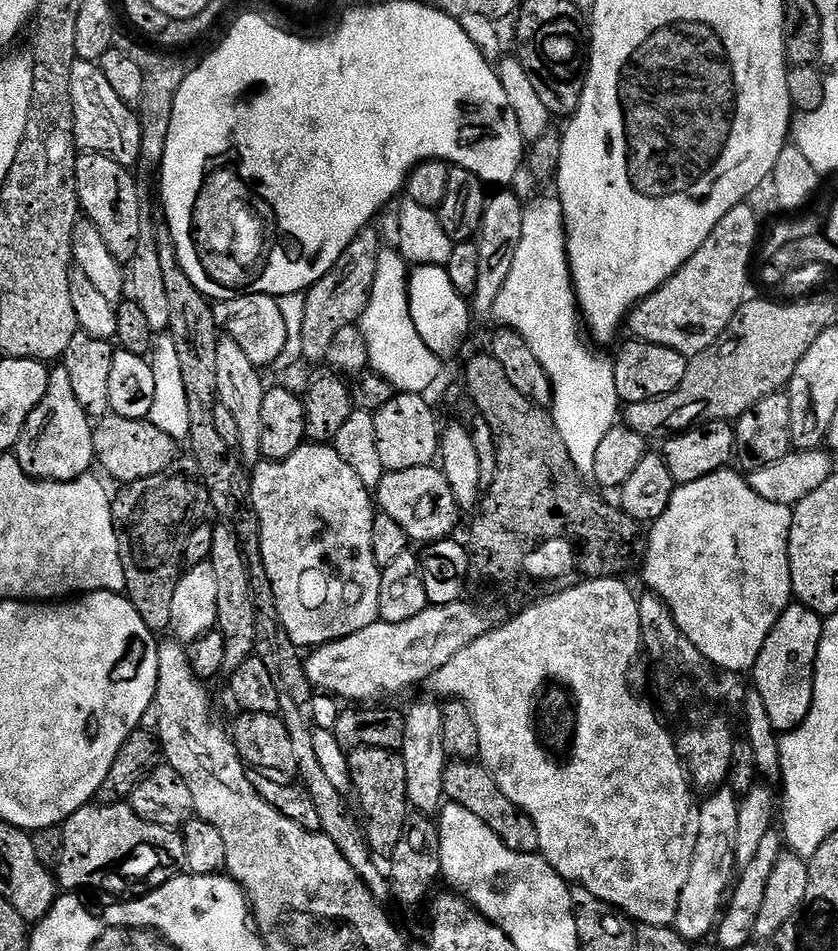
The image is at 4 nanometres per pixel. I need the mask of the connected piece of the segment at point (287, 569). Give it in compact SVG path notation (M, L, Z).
M305 442L290 458L285 460L269 460L261 462L251 469L252 501L254 510L258 514L260 523L260 553L262 562L266 566L266 574L270 578L270 586L274 590L274 602L278 610L278 618L290 634L290 642L294 642L301 650L320 648L335 640L346 638L350 634L358 634L358 630L366 630L366 626L377 623L380 620L380 607L378 606L378 594L380 593L380 574L382 569L378 562L374 562L374 522L378 515L374 507L374 496L369 488L362 486L362 478L342 462L342 458L336 452L335 447L326 444L314 444Z

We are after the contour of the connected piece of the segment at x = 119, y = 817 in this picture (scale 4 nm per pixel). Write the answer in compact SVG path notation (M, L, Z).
M93 802L79 808L62 825L62 854L54 875L64 890L92 888L108 879L116 880L123 872L136 872L143 864L156 863L165 877L179 876L185 871L186 846L177 829L154 826L134 814L131 803L101 804Z

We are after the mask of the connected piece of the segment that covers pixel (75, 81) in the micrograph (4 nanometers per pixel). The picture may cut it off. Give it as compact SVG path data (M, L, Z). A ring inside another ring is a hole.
M77 59L70 70L70 94L74 106L74 136L81 153L97 152L114 158L129 170L137 167L140 159L140 118L129 105L114 94L99 63Z

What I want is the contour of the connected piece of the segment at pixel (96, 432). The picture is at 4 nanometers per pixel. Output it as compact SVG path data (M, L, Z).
M115 414L101 416L95 421L92 438L96 451L96 464L99 467L104 467L114 479L120 480L121 485L133 484L142 478L150 478L154 474L169 468L178 458L178 451L176 452L176 448L178 448L177 441L172 440L170 434L158 430L158 426L154 426L149 419L135 420L134 418L122 418Z

